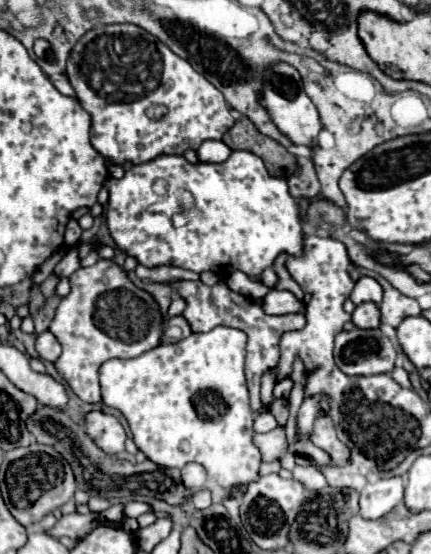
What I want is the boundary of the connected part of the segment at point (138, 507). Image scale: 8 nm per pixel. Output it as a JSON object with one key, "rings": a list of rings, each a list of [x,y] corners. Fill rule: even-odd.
{"rings":[[[128,502],[128,506],[124,508],[124,514],[130,516],[130,518],[138,518],[140,514],[150,512],[150,510],[152,510],[152,506],[146,504],[146,502]]]}

